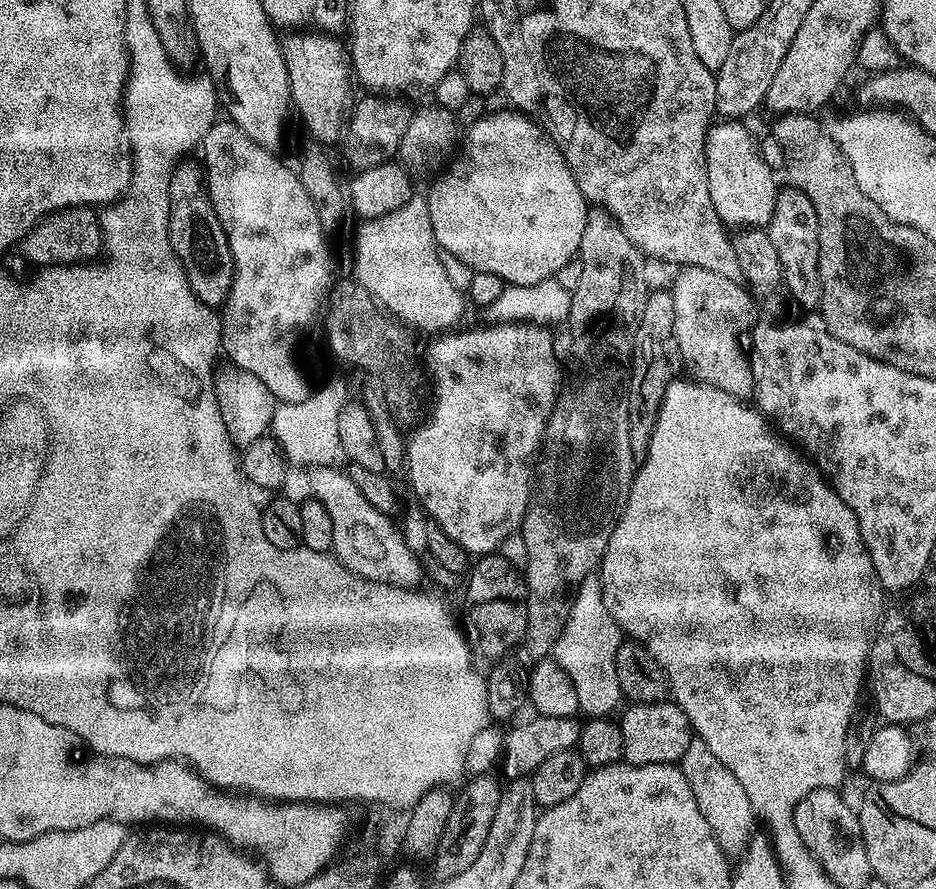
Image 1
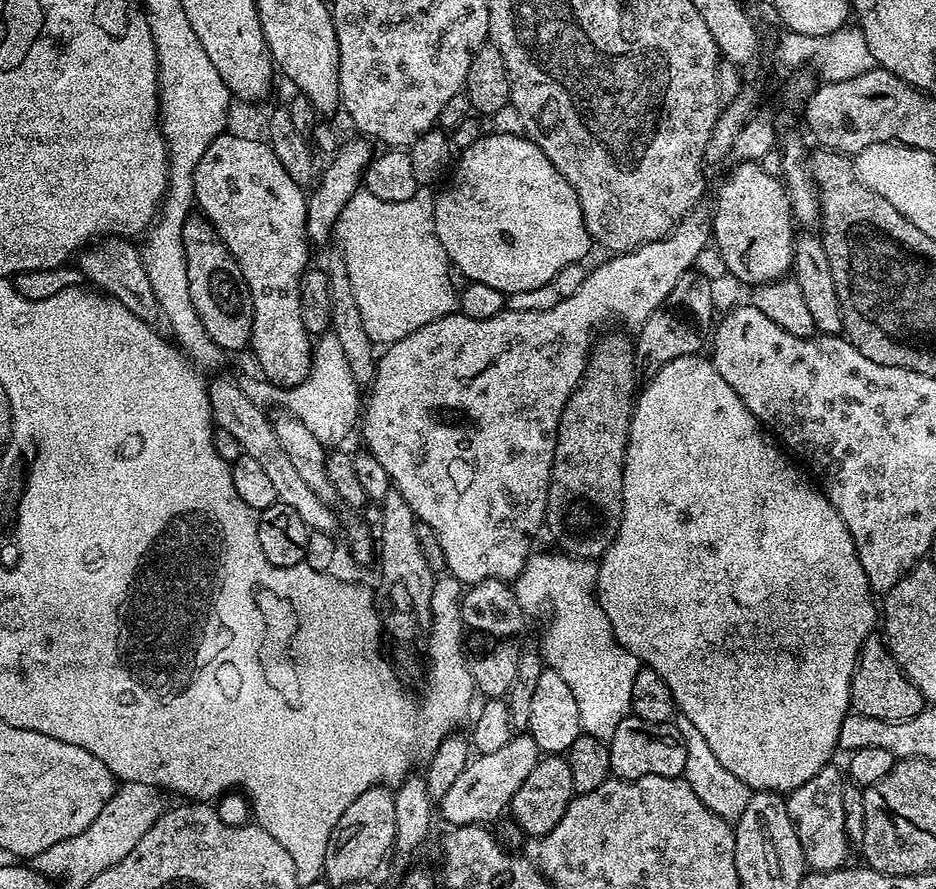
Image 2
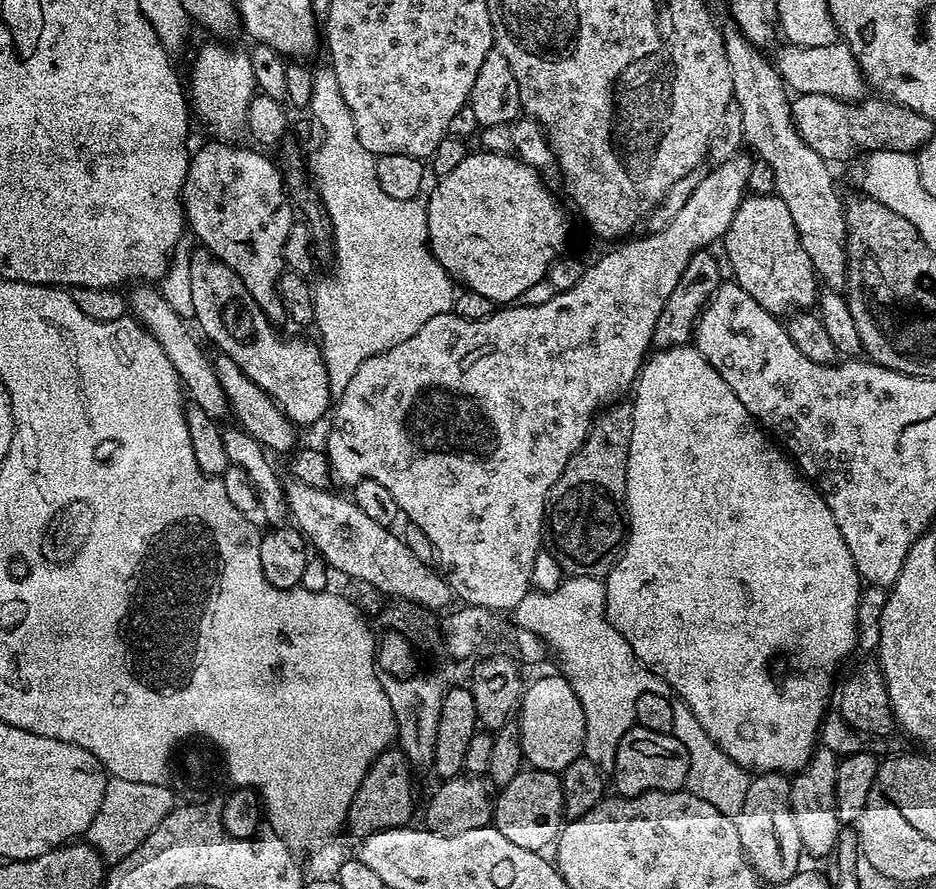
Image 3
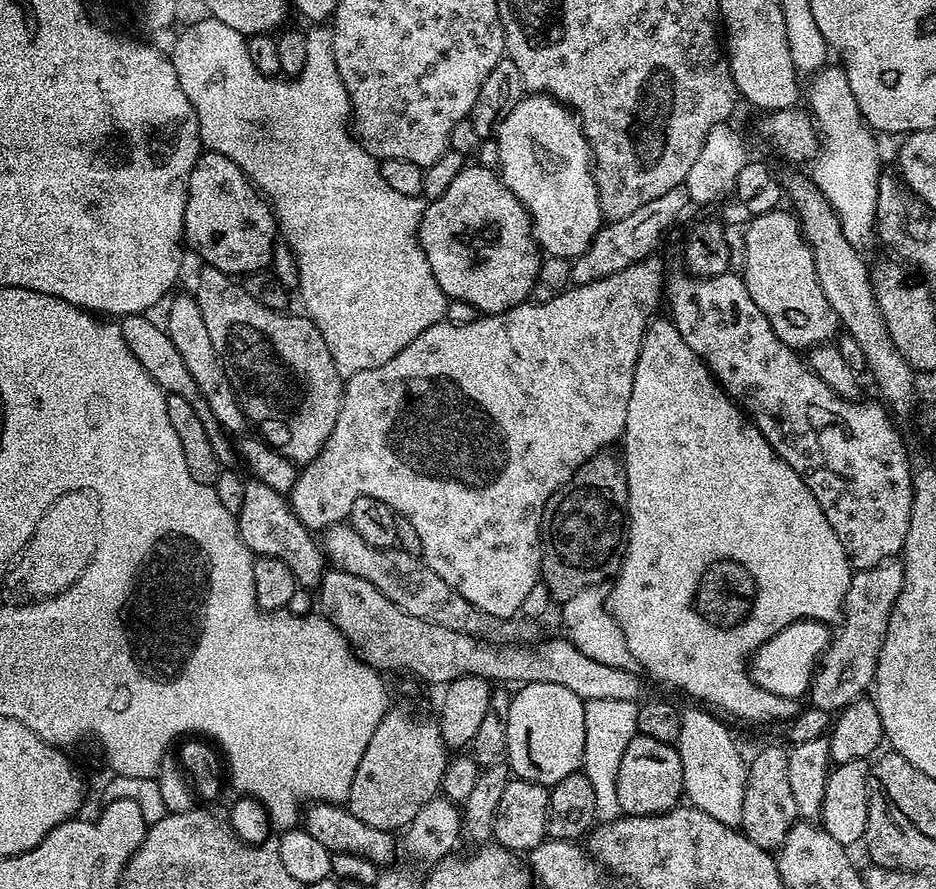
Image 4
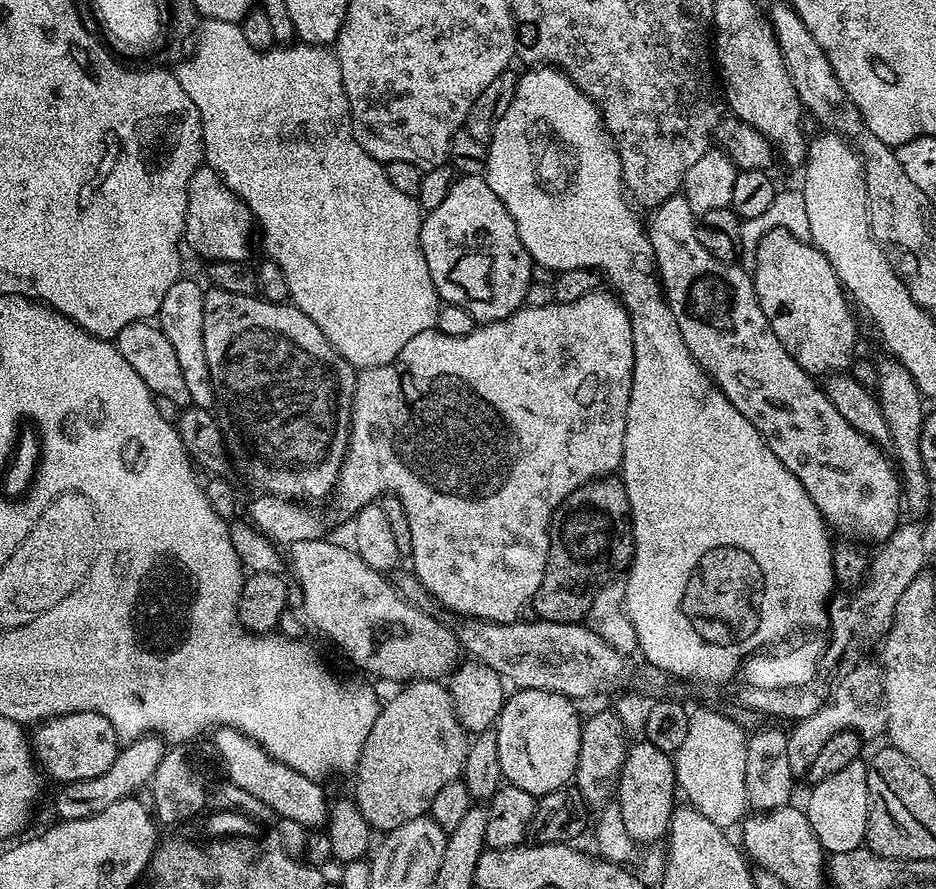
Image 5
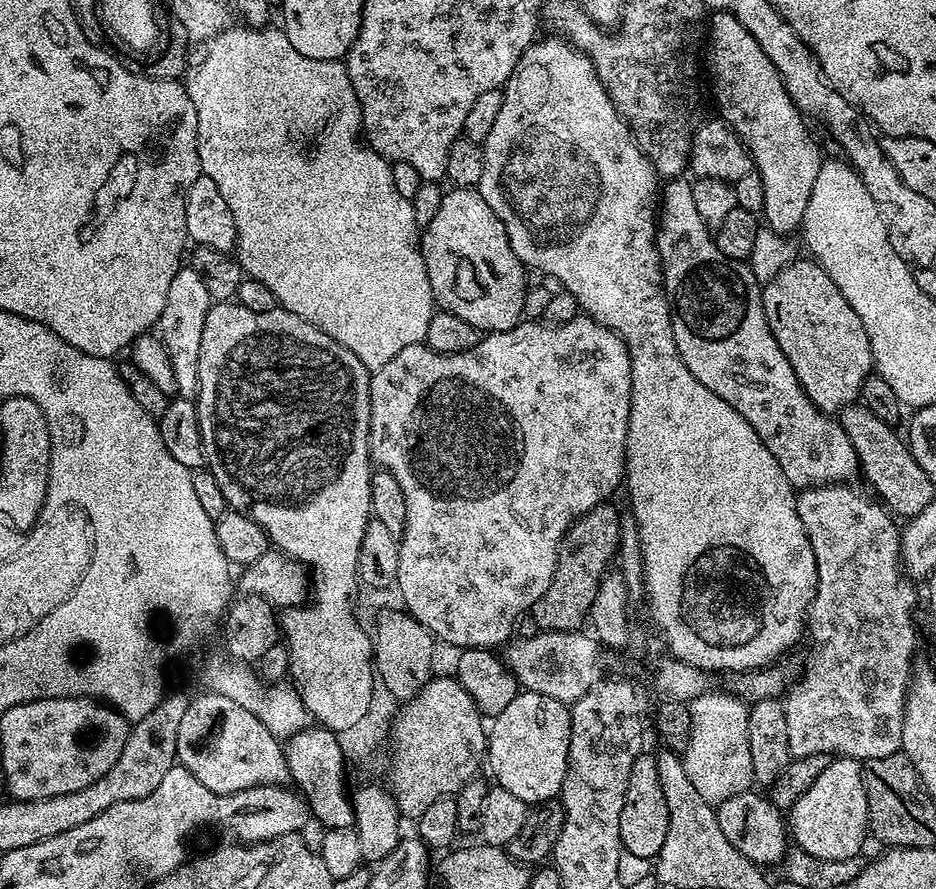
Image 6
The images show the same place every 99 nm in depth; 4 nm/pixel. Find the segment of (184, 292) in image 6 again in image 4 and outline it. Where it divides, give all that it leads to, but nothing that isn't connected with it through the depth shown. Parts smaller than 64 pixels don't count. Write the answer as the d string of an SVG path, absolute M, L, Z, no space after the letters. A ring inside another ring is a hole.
M173 295L167 301L169 304L166 329L170 340L174 342L174 347L178 353L182 354L182 362L186 364L191 377L197 383L198 390L201 391L201 397L207 401L207 405L218 417L221 426L229 434L240 432L243 430L244 424L246 425L244 406L241 397L239 395L236 397L237 385L234 383L229 369L220 353L214 350L214 342L210 342L210 334L206 330L206 322L202 322L202 310L198 310L195 295L175 296Z

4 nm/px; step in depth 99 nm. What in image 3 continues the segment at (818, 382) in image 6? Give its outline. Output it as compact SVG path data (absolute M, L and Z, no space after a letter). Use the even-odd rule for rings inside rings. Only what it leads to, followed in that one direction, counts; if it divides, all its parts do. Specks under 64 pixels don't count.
M745 195L734 214L734 222L730 222L728 233L722 238L723 244L724 252L728 255L728 264L736 275L734 277L736 287L746 290L746 294L750 294L750 298L754 298L758 306L773 314L781 314L780 312L788 314L793 310L811 309L817 303L816 271L812 269L810 258L806 258L806 250L802 250L802 242L794 226L794 218L790 218L790 210L786 210L786 202L782 202L780 196Z

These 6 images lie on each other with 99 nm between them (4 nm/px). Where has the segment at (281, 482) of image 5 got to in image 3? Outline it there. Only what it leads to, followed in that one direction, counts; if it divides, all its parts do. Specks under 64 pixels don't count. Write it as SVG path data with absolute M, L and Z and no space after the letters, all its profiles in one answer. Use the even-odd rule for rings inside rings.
M203 246L197 247L190 258L190 307L196 315L197 322L200 323L199 331L201 333L204 331L220 347L219 351L232 359L246 374L246 378L253 380L284 411L284 415L293 424L297 426L316 424L324 415L324 419L329 415L334 397L330 390L326 362L320 352L319 343L312 341L311 344L300 336L284 337L282 333L275 332L272 329L275 328L273 321L268 319L266 313L258 306L258 302L254 302L242 278L238 278L238 274L234 274L234 270L226 266L226 262L222 262Z

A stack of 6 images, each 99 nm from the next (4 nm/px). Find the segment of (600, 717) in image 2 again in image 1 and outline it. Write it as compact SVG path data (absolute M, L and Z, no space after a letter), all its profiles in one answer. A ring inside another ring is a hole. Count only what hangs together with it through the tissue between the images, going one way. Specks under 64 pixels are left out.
M579 600L572 605L572 615L567 629L563 636L557 638L556 645L552 648L552 656L558 662L558 666L562 666L566 674L570 674L570 682L574 682L574 690L578 694L580 712L589 712L587 715L593 718L599 717L607 704L621 703L616 651L619 650L622 640L617 635L616 625L611 622L598 625L592 632L588 616L594 615L596 608L588 600Z

